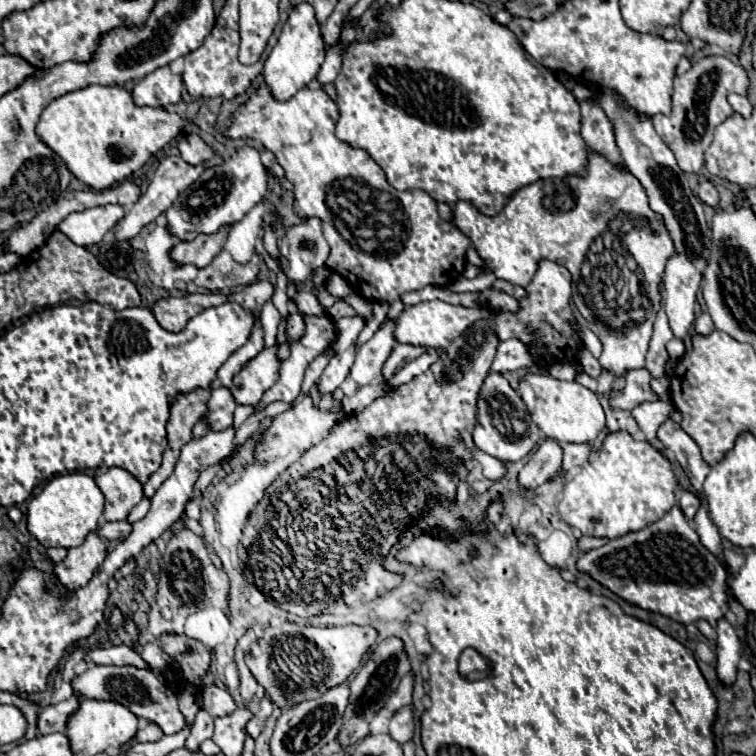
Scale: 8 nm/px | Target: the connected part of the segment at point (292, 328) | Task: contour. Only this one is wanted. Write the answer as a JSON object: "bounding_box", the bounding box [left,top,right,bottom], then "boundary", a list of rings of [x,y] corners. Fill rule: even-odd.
{"bounding_box":[285,312,305,342],"boundary":[[[291,312],[287,316],[287,328],[285,328],[287,342],[299,340],[303,334],[305,334],[305,320],[303,320],[303,316],[299,312]]]}

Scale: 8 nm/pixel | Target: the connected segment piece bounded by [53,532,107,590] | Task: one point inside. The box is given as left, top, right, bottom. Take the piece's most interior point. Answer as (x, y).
(80, 563)

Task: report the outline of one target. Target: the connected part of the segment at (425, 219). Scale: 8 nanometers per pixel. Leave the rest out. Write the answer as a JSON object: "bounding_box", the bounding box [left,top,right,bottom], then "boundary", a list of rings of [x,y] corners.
{"bounding_box":[223,84,471,304],"boundary":[[[263,84],[263,86],[259,86],[257,90],[253,90],[251,96],[249,96],[249,100],[247,100],[245,104],[241,104],[241,106],[231,114],[231,126],[225,128],[223,134],[225,134],[227,138],[231,138],[231,140],[255,138],[255,140],[261,142],[269,152],[275,154],[277,162],[279,162],[281,168],[285,170],[287,180],[295,186],[295,212],[297,212],[301,218],[317,216],[317,218],[323,220],[323,232],[325,232],[325,238],[329,240],[329,246],[331,246],[331,254],[329,254],[329,260],[327,260],[327,268],[333,270],[333,272],[337,272],[337,274],[341,274],[341,276],[351,284],[351,288],[353,288],[355,294],[359,294],[359,296],[363,296],[363,298],[367,298],[367,300],[389,302],[389,304],[391,304],[391,302],[395,302],[401,294],[411,292],[411,290],[421,290],[421,288],[425,288],[427,284],[435,284],[435,286],[449,286],[449,284],[453,284],[453,280],[459,278],[461,272],[463,272],[463,268],[465,268],[465,252],[467,252],[467,248],[471,246],[471,240],[469,240],[453,222],[445,222],[445,220],[439,218],[439,214],[437,214],[437,202],[435,202],[427,192],[421,192],[421,190],[399,192],[399,190],[395,190],[395,188],[387,182],[387,176],[385,176],[383,168],[381,168],[363,148],[353,148],[351,144],[347,144],[347,142],[343,142],[343,140],[339,140],[339,138],[335,136],[335,124],[337,124],[337,104],[325,94],[323,88],[311,90],[309,86],[305,86],[305,88],[301,88],[301,90],[295,94],[295,98],[281,102],[281,100],[275,100],[273,94],[271,94],[271,90]]]}

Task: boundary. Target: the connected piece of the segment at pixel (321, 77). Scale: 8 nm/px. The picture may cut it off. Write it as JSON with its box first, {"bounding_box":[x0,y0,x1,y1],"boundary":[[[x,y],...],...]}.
{"bounding_box":[317,42,343,84],"boundary":[[[333,42],[327,50],[327,56],[325,56],[325,62],[317,74],[317,80],[321,84],[329,84],[329,82],[335,82],[339,70],[341,70],[341,60],[343,60],[343,44],[341,42]]]}

